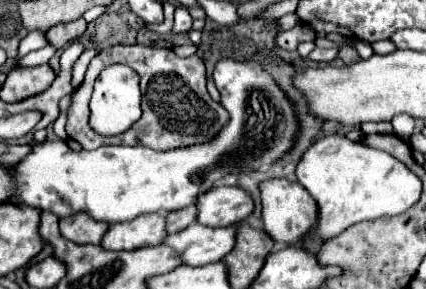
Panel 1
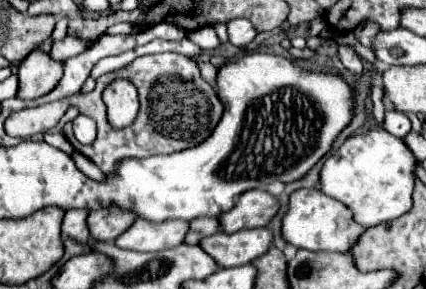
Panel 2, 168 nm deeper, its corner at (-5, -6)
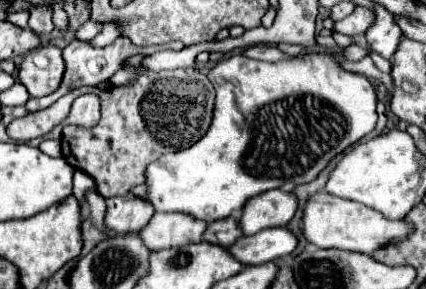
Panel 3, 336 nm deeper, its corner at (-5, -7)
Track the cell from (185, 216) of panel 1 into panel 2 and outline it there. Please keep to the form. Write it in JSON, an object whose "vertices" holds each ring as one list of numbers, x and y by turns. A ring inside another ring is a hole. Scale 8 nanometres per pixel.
{"vertices":[[196,218,194,222,190,222,190,230,186,234,186,244,200,244,202,238,212,236,220,232,220,220,214,218]]}

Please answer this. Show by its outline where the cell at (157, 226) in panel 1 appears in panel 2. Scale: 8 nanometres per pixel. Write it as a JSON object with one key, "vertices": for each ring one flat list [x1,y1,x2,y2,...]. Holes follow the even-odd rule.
{"vertices":[[136,218,136,222,114,240,114,244,126,250,158,252,182,244,188,228,190,224,186,220,150,222,144,218]]}

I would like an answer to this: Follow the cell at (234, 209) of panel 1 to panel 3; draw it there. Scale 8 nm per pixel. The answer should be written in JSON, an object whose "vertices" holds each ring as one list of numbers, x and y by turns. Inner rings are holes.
{"vertices":[[270,189,246,201,238,223,244,235,254,235,268,227,284,227,294,217,296,207,298,203,292,193]]}

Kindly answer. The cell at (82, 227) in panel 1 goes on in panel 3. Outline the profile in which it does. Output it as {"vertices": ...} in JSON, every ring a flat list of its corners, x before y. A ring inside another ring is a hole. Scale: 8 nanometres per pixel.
{"vertices":[[124,195,124,197,110,197,106,199,106,229,118,233,136,233,140,231,150,217,154,215,154,207,140,197]]}

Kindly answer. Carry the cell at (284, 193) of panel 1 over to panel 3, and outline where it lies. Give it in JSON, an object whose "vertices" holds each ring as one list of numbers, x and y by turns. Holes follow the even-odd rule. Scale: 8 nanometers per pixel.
{"vertices":[[320,191,306,201,304,215,302,215,302,235,308,243,316,245,318,249,342,249,342,251,356,251,364,255,372,255,378,247,396,243,410,233,410,225,402,219,392,221,386,219,382,213,364,207,362,203,328,195]]}

